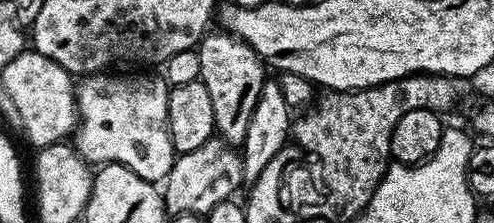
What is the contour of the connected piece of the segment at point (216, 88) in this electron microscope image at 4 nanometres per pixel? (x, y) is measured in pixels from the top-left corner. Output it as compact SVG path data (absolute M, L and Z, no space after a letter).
M218 33L204 34L202 42L197 47L201 60L199 81L203 82L206 90L209 91L209 101L213 104L213 120L218 137L222 138L224 142L228 142L229 145L239 148L242 147L245 132L249 129L249 119L253 116L253 108L257 108L257 96L261 96L261 88L265 81L265 75L263 75L265 63L259 55L253 52L253 48L249 48L249 44L245 44L234 34Z

